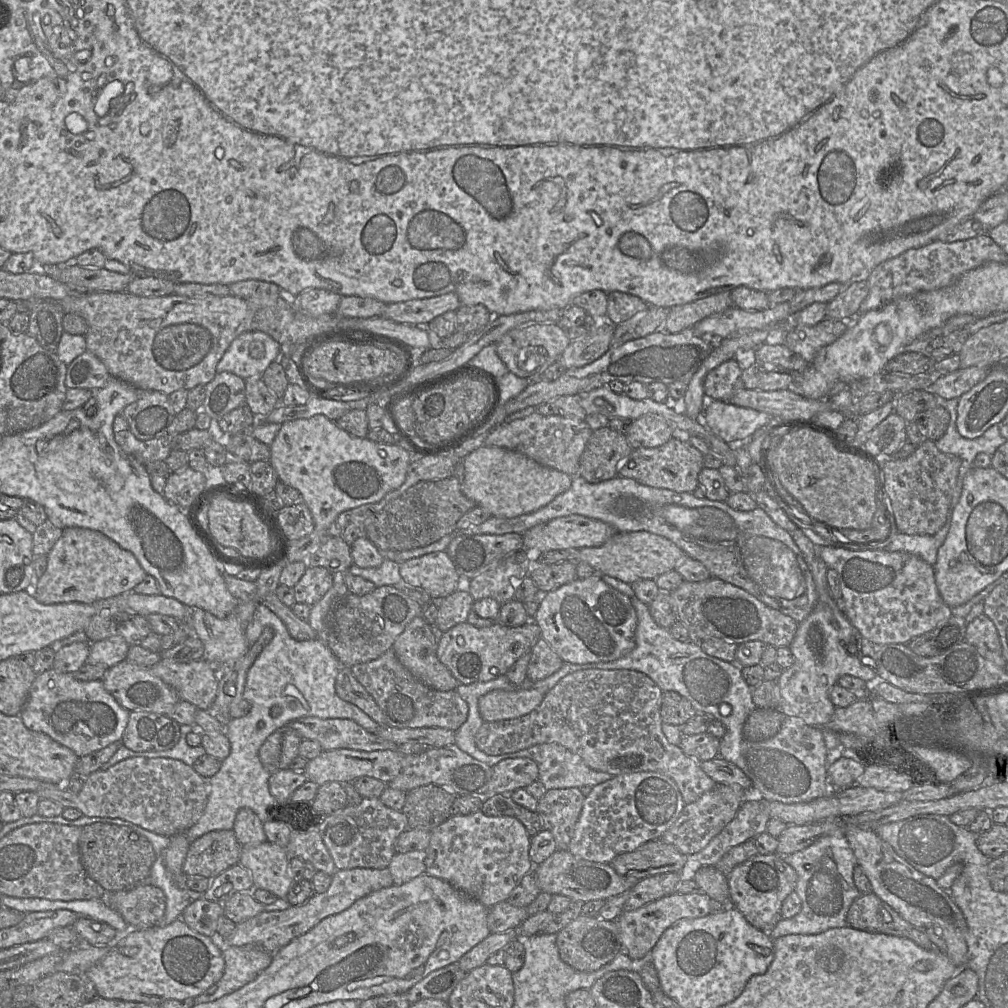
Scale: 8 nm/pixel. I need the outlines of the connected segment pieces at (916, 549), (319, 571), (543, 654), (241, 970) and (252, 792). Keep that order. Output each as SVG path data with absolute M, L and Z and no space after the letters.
M951 514L948 515L945 525L933 535L909 535L898 532L885 549L890 552L906 552L917 555L934 566L937 561L938 550L944 543L949 531L950 521Z
M308 567L293 587L296 602L314 605L333 586L335 577L324 567Z
M542 637L530 650L530 661L527 667L527 680L536 682L547 678L559 670L564 661Z
M222 936L210 937L220 948L225 968L221 979L205 992L195 997L195 1003L215 1001L253 981L272 961L271 953L260 946L232 946Z
M272 610L270 612L267 612L264 628L270 627L273 629L273 638L263 647L247 672L243 699L250 703L251 709L243 717L230 719L225 726L225 734L231 746L230 754L222 760L220 770L207 781L208 801L205 810L196 824L185 831L185 836L190 842L211 831L232 830L236 815L242 808L251 809L262 823L267 821L286 823L285 820L279 818L281 813L278 806L281 805L270 793L269 777L271 773L263 767L258 755L259 749L266 739L280 728L287 726L294 720L308 716L321 719L350 719L367 731L376 734L381 728L364 711L337 695L335 689L336 678L344 664L333 655L326 643L320 637L306 641L294 639L282 620Z

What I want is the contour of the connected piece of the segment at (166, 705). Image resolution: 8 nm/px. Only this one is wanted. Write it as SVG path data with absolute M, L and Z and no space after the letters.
M126 660L110 667L102 679L104 688L129 712L143 711L167 715L180 700L175 690L151 672Z

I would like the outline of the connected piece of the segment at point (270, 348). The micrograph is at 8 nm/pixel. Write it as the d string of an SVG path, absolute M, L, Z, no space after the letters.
M246 331L236 337L229 345L216 366L217 373L231 372L244 380L261 377L267 367L280 357L281 344L261 331Z

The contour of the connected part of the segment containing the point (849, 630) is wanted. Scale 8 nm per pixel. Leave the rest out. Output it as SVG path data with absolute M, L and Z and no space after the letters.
M817 555L809 565L818 600L813 611L798 623L796 634L789 645L794 663L783 670L777 679L779 702L776 709L784 716L801 718L806 724L824 727L832 718L836 707L829 691L843 675L859 677L866 682L877 676L875 666L862 662L862 656L875 660L875 652L882 645L875 645L861 635L832 598L827 583L827 565Z

